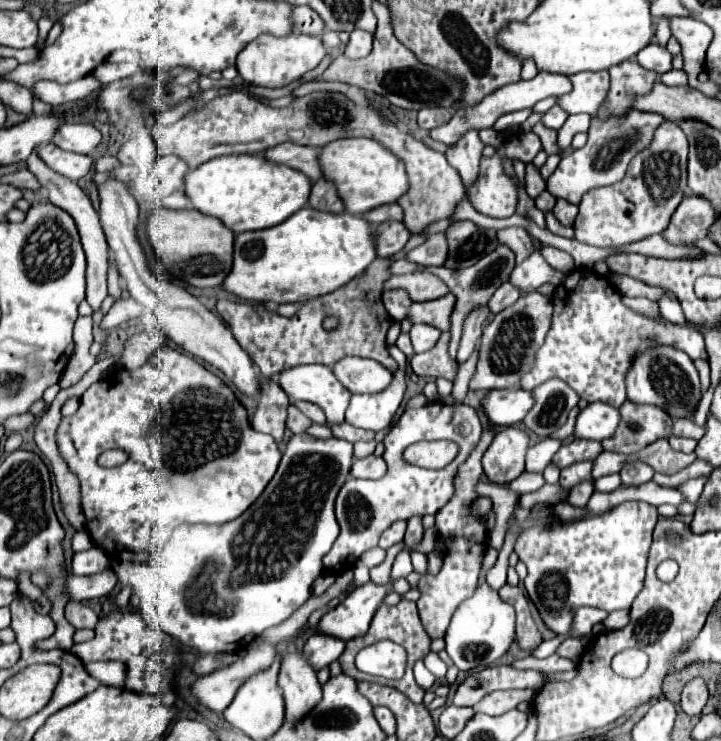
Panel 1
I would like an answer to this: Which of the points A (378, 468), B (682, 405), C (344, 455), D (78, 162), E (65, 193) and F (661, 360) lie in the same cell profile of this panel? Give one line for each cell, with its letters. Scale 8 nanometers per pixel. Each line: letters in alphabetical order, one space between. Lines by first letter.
A
B F
C
D
E

